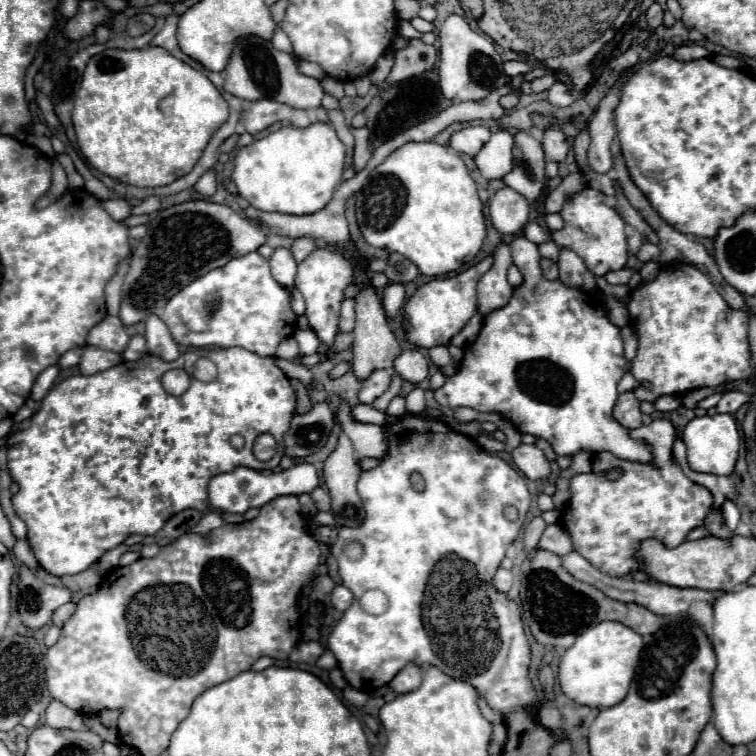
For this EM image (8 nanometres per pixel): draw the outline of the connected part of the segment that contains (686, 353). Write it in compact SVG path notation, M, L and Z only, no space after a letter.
M671 264L667 268L661 268L655 280L645 282L631 292L627 308L639 338L637 356L631 362L633 364L631 374L639 384L649 382L649 388L637 386L633 390L639 400L655 402L659 396L665 396L665 394L685 396L695 388L705 388L705 386L715 388L719 384L749 378L753 374L749 340L747 340L747 320L749 320L747 312L733 310L723 300L723 296L715 290L711 280L695 266Z

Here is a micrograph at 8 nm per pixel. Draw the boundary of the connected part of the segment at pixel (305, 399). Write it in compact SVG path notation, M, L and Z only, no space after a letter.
M291 380L291 384L293 384L295 392L297 392L297 408L295 408L295 412L297 412L297 414L309 412L309 408L313 408L313 402L311 402L311 398L309 398L309 394L307 394L305 384L299 382L299 380Z

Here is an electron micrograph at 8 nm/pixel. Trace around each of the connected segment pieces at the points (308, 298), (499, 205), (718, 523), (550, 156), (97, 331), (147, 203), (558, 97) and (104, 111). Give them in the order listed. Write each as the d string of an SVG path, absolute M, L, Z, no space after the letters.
M315 248L297 268L295 276L295 288L303 294L307 310L305 316L309 324L313 326L313 332L323 340L325 344L333 344L333 338L337 334L337 320L339 320L339 308L343 302L343 290L353 282L353 264L337 250L331 248Z
M501 188L489 202L489 218L501 236L521 232L529 220L529 202L511 188Z
M709 512L707 514L707 518L705 518L705 528L709 530L709 534L713 534L713 536L719 536L719 538L727 538L727 536L731 536L731 532L725 528L725 524L723 524L723 518L721 518L721 512Z
M551 126L543 132L543 150L545 150L547 160L555 160L555 162L565 160L569 144L567 144L567 138L561 132L561 128Z
M107 316L101 324L91 328L87 336L87 344L101 350L109 350L109 352L113 350L123 354L129 344L129 336L123 328L123 322L117 316Z
M149 196L149 198L145 198L141 204L137 204L137 206L131 210L131 214L151 214L151 212L159 210L159 206L161 206L161 200L155 198L155 196Z
M555 82L547 90L547 102L557 106L557 108L563 108L563 106L571 106L573 104L573 96L571 96L569 88L563 82Z
M145 46L141 50L105 50L93 56L87 62L74 104L73 128L77 146L87 162L101 174L141 188L167 186L189 174L213 132L229 116L227 102L203 72L157 46Z

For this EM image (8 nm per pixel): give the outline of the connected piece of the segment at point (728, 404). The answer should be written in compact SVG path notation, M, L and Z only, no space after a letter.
M725 392L717 404L717 412L735 414L743 404L749 402L749 396L743 392Z

